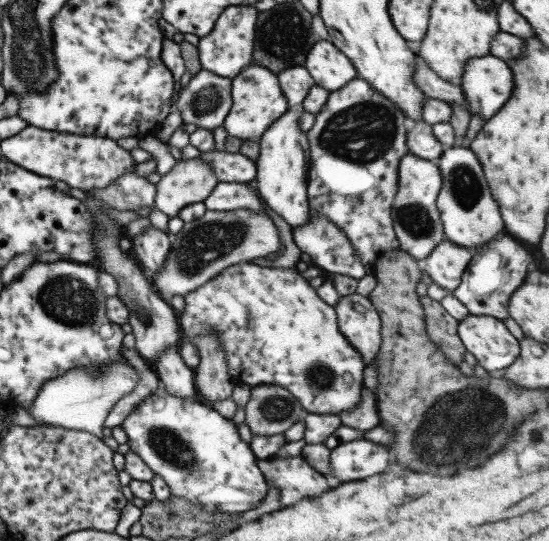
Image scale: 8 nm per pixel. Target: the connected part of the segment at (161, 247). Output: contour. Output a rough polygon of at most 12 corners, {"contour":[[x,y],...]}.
{"contour":[[151,225],[130,237],[130,253],[147,273],[162,268],[169,234]]}

